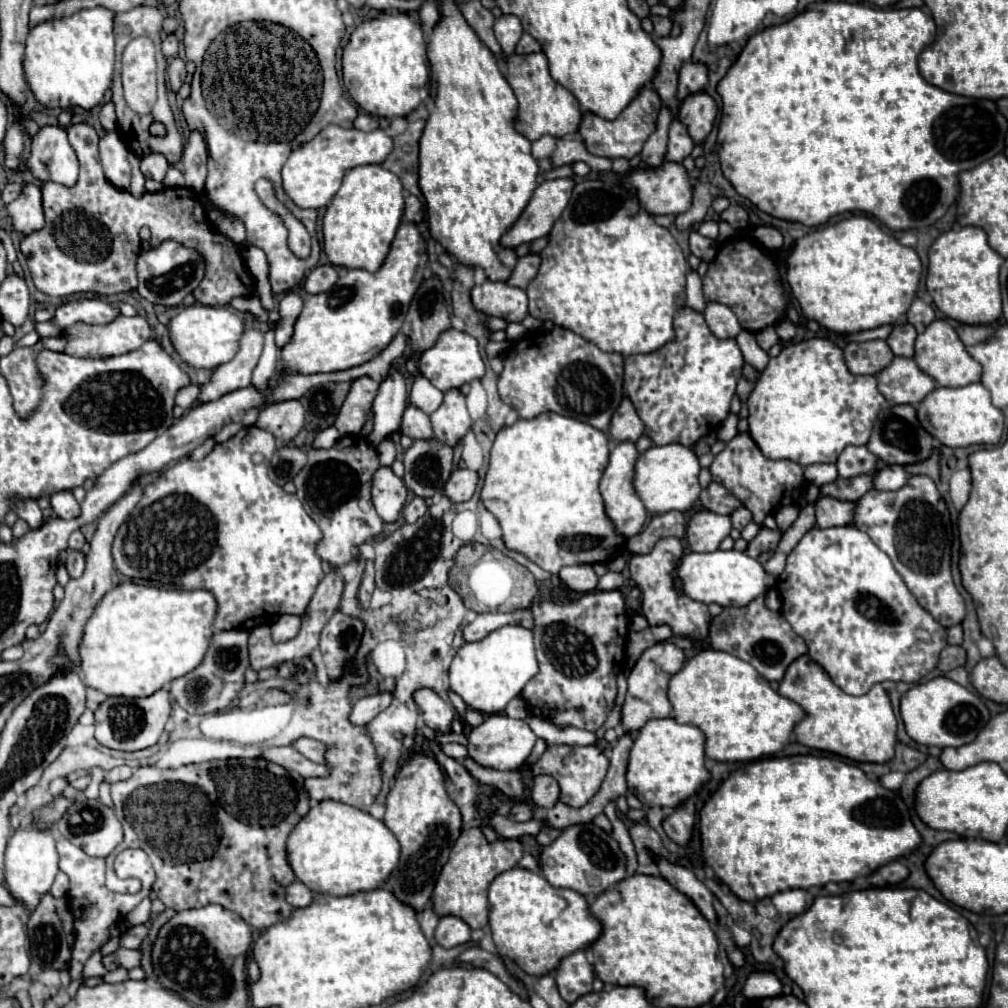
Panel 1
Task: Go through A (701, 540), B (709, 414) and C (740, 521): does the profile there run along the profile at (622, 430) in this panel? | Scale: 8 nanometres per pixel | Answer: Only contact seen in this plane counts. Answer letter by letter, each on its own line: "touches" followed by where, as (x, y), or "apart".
A: apart
B: touches (636, 412)
C: apart

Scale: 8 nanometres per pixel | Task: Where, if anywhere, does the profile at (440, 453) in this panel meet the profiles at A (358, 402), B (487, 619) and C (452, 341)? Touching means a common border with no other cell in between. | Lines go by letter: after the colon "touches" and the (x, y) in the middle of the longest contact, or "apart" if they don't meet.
A: apart
B: apart
C: apart

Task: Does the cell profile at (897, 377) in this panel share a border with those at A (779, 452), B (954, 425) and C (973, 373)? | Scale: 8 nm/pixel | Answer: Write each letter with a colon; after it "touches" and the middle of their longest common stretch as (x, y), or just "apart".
A: touches (880, 390)
B: touches (927, 396)
C: touches (925, 372)

